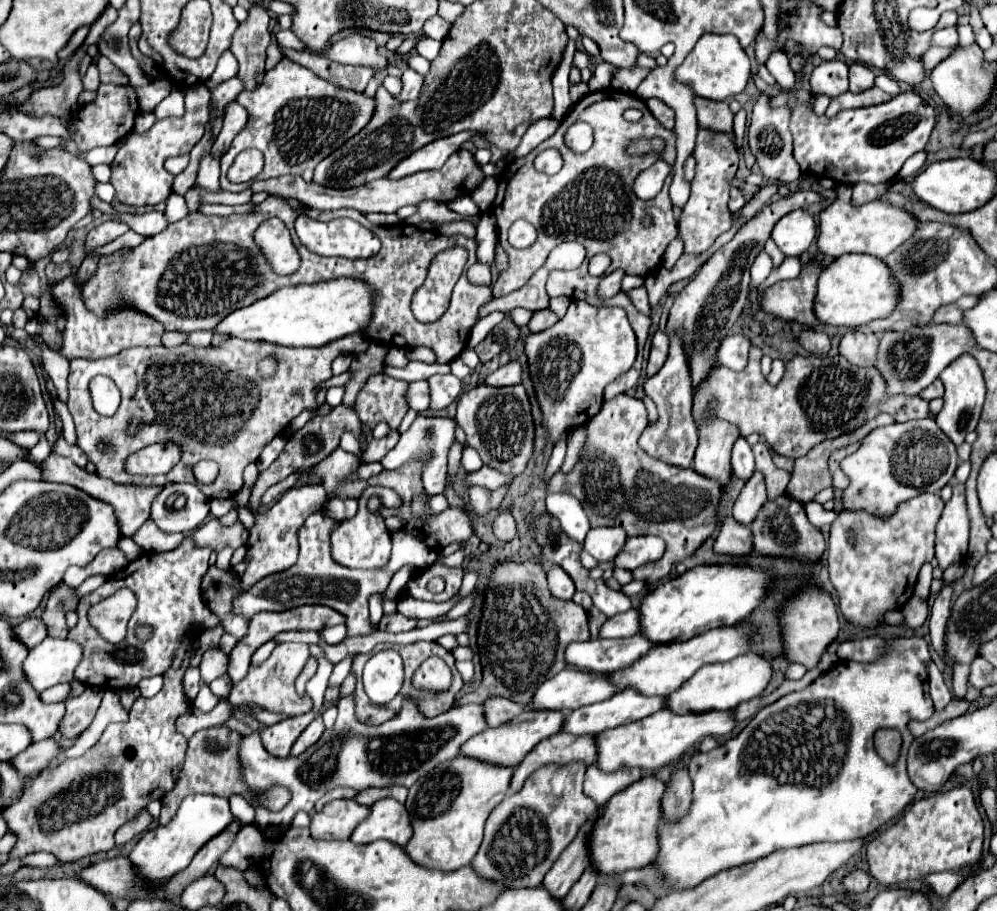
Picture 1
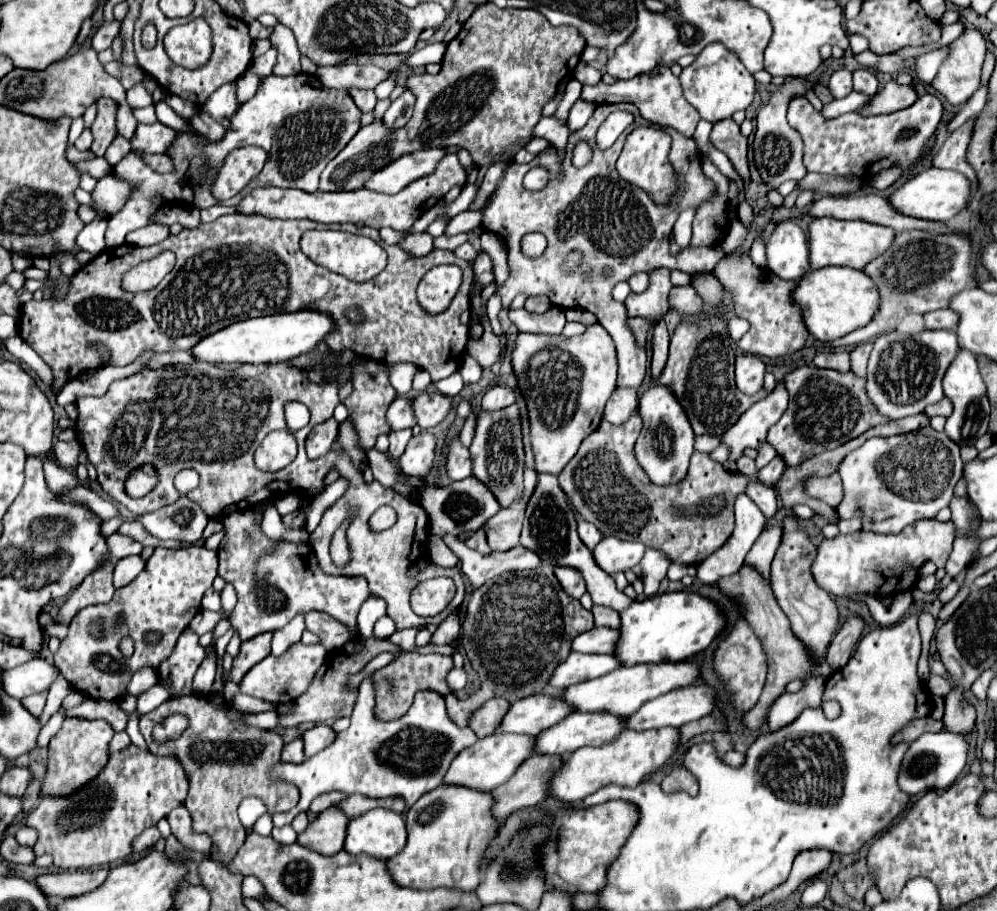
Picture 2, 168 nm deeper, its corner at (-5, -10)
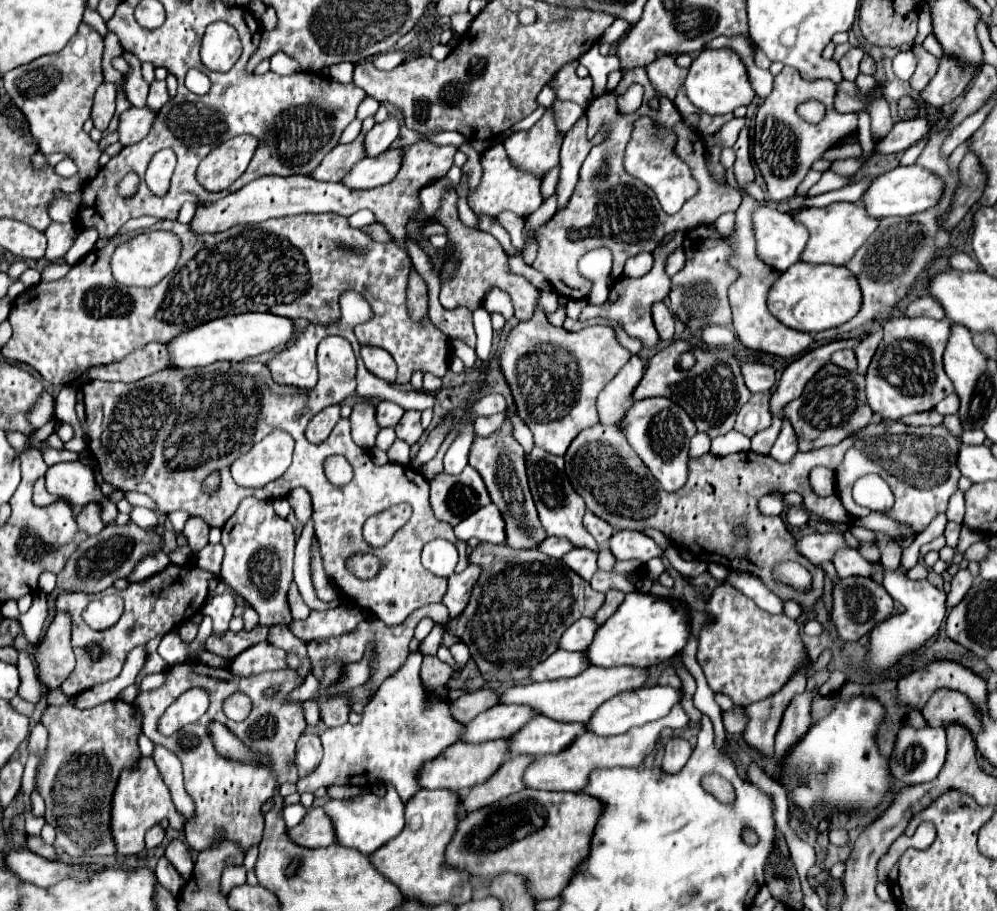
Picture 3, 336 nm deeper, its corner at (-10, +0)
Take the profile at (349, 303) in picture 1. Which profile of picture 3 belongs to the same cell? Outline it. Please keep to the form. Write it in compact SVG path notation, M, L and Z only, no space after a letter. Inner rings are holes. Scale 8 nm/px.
M237 314L223 316L205 324L195 326L195 330L187 330L167 342L169 350L169 368L185 370L185 368L203 368L213 362L241 362L245 358L253 358L267 350L275 350L275 346L285 346L293 336L293 322L289 318L281 318L275 314Z

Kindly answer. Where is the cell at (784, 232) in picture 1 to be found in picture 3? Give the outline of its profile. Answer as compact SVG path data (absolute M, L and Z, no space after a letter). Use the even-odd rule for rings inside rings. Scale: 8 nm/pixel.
M769 204L759 206L751 218L759 260L779 272L799 262L807 244L807 230L803 224L797 224L791 214L777 212L777 208Z

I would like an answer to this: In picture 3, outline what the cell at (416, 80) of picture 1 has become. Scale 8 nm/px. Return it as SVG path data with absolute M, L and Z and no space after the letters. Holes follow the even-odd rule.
M393 116L387 118L387 122L373 126L373 130L365 136L363 148L365 148L365 156L379 156L383 150L387 150L393 140L399 136L399 126L401 122Z

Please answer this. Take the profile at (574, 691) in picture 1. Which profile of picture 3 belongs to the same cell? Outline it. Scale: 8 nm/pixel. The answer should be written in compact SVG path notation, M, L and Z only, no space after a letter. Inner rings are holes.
M497 704L487 712L475 716L475 720L467 722L463 728L463 736L459 736L459 742L481 744L487 740L511 738L511 734L521 730L533 716L535 712L527 706Z

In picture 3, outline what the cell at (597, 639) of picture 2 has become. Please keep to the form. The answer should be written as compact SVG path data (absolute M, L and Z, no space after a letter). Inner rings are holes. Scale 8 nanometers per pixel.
M579 618L569 630L563 632L563 638L559 640L559 648L569 652L583 652L597 630L597 624L591 618Z

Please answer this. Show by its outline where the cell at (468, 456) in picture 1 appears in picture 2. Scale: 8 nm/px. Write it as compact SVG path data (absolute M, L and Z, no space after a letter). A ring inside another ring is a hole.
M458 440L450 442L450 454L448 454L448 476L452 480L462 480L472 476L472 460L470 452L460 446Z

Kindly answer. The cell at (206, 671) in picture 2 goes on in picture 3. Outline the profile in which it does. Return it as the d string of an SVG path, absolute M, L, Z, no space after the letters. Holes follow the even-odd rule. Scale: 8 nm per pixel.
M223 592L221 596L209 598L203 604L203 614L213 618L213 630L217 634L225 632L229 628L229 620L233 618L233 610L235 610L235 598L229 592Z

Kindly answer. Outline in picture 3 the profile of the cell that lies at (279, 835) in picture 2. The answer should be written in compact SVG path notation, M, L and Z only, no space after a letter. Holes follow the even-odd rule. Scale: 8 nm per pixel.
M291 804L291 806L285 806L285 810L283 810L283 818L289 828L297 826L305 814L307 814L307 810L303 808L303 804Z

